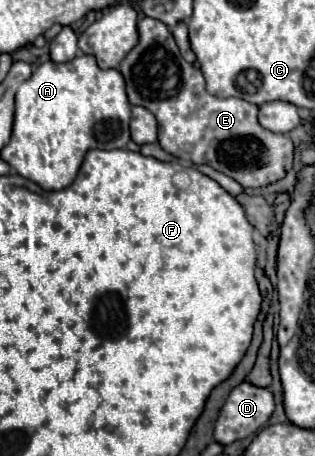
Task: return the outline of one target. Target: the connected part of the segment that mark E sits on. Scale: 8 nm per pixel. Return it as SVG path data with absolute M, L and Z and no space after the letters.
M154 18L138 20L138 44L128 52L124 62L120 64L120 72L126 80L126 94L130 104L138 104L148 108L158 120L158 144L164 152L178 158L182 164L202 166L208 164L214 170L234 178L244 188L264 188L284 178L292 168L294 160L294 142L286 134L276 134L260 126L258 122L258 106L250 104L242 98L216 98L208 94L204 76L198 68L188 64L176 46L172 32Z

